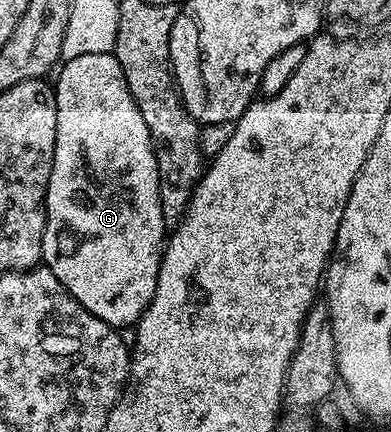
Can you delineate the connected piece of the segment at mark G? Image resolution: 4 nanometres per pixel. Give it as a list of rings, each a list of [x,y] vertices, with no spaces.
[[[113,53],[80,55],[76,59],[65,62],[57,73],[58,81],[53,82],[54,98],[56,99],[56,147],[52,159],[52,175],[48,179],[48,191],[46,192],[46,226],[42,240],[42,265],[50,269],[52,275],[60,279],[64,288],[86,310],[96,315],[96,319],[115,327],[123,327],[122,325],[134,327],[142,317],[142,312],[150,306],[150,300],[156,291],[162,250],[168,237],[168,222],[160,207],[160,183],[158,182],[158,164],[154,154],[154,144],[148,127],[140,116],[140,107],[136,107],[132,99],[132,91],[128,91],[128,83],[124,83],[124,71],[120,71],[120,63]]]

